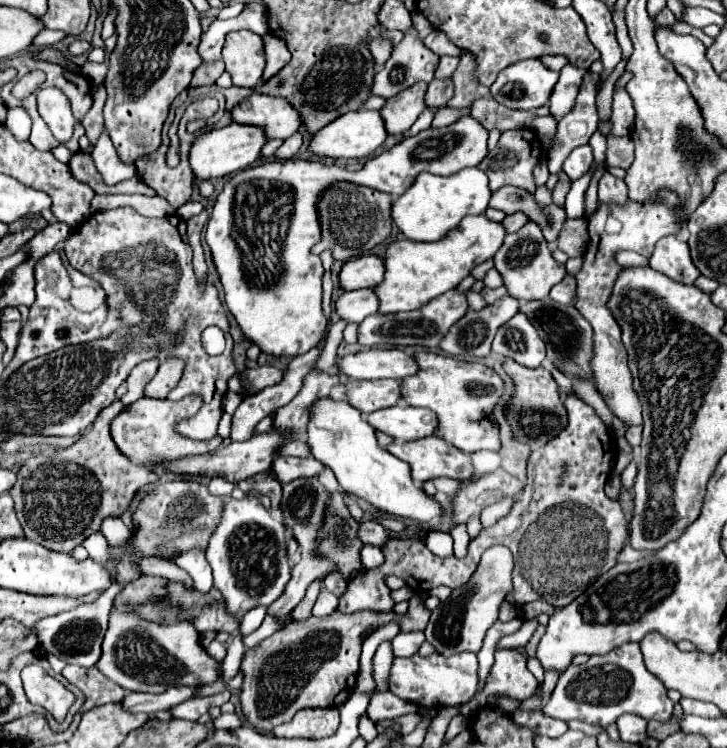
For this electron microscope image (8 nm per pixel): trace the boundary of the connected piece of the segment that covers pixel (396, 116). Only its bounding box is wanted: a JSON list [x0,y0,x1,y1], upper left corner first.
[380,82,428,134]

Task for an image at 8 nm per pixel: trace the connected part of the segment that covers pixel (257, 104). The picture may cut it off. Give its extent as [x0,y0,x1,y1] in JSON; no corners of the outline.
[232,92,302,140]

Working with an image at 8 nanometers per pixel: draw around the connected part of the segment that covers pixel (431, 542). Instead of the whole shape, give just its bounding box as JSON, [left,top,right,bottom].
[426,530,452,556]

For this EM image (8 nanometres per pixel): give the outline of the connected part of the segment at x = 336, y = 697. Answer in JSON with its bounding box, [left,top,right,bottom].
[240,594,430,732]

